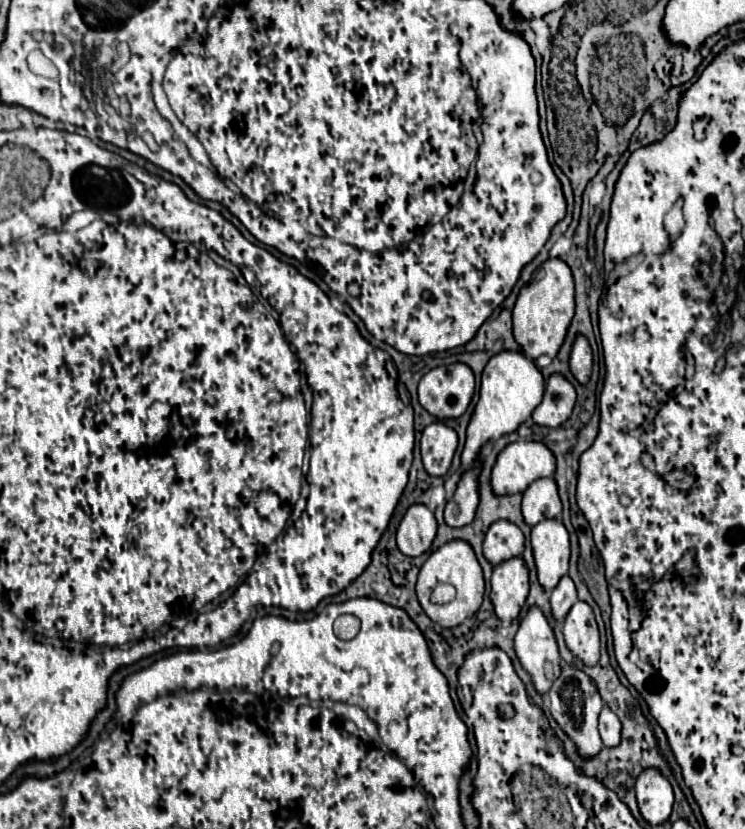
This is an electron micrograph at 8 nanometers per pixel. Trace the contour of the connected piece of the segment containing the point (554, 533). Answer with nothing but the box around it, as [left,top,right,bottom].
[531,519,569,593]

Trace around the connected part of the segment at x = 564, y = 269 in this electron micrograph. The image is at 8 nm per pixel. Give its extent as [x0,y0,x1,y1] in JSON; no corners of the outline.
[513,259,573,359]

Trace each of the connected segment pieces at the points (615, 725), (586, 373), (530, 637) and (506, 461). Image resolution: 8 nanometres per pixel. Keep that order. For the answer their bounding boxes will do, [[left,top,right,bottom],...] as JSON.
[[599,705,621,747],[569,335,593,385],[513,607,561,695],[491,441,555,495]]

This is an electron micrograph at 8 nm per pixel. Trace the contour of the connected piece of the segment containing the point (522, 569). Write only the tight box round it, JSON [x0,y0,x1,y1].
[491,557,529,625]

